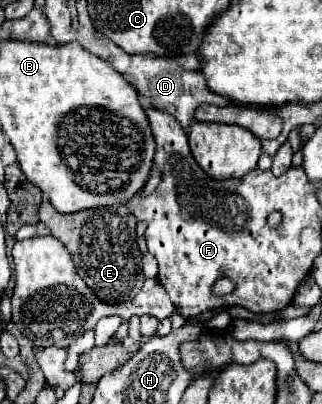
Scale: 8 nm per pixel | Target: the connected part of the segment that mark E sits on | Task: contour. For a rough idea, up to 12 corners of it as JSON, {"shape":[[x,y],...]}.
{"shape":[[128,206],[40,222],[74,256],[86,286],[122,304],[144,284]]}

